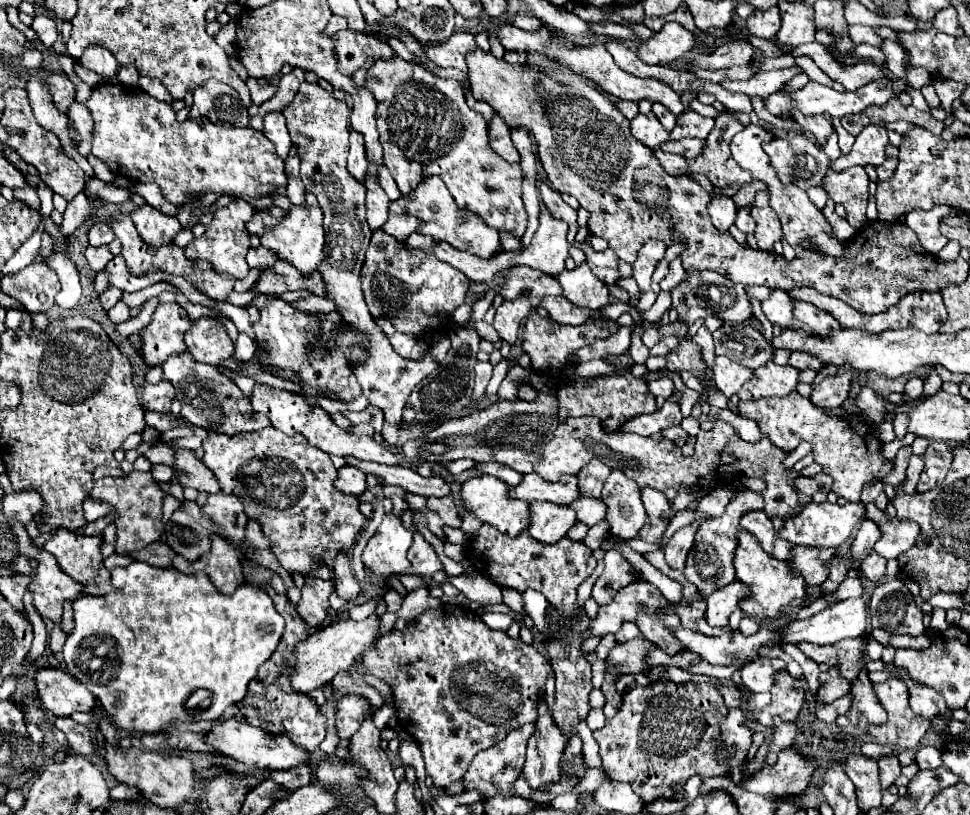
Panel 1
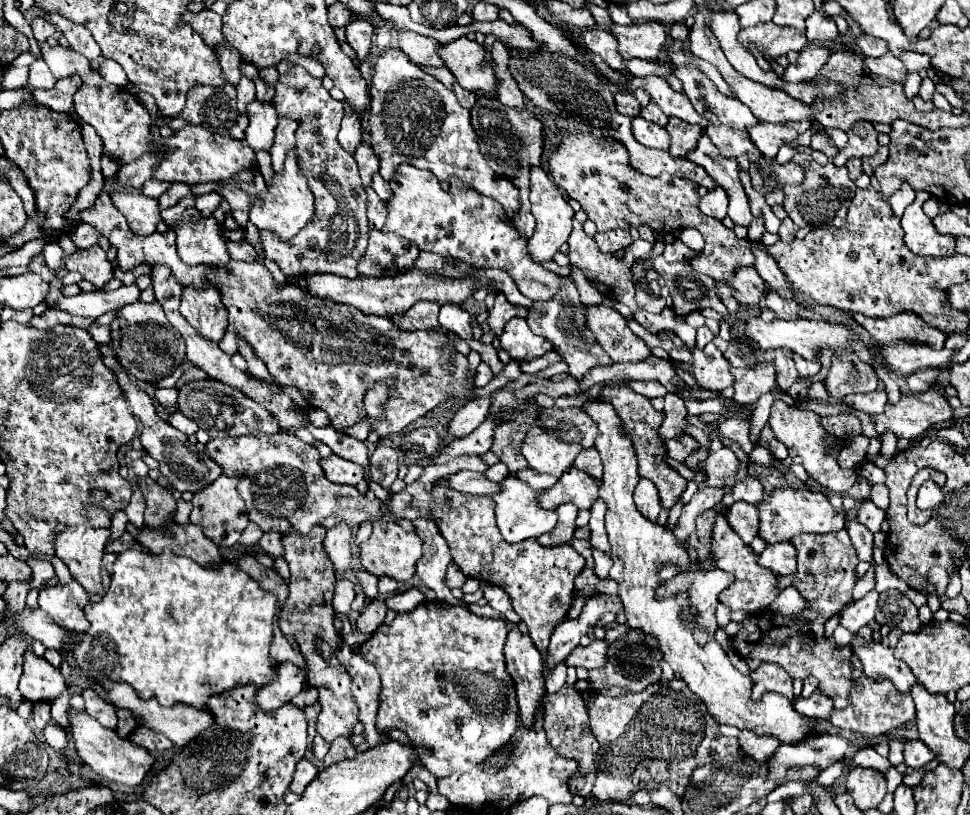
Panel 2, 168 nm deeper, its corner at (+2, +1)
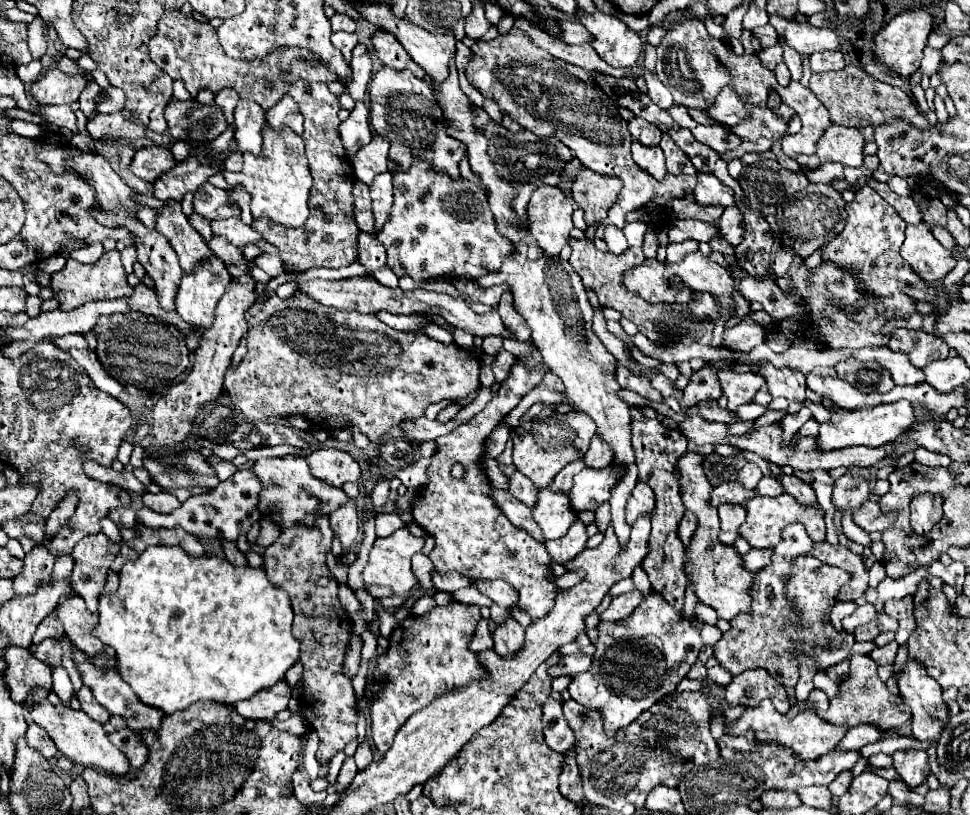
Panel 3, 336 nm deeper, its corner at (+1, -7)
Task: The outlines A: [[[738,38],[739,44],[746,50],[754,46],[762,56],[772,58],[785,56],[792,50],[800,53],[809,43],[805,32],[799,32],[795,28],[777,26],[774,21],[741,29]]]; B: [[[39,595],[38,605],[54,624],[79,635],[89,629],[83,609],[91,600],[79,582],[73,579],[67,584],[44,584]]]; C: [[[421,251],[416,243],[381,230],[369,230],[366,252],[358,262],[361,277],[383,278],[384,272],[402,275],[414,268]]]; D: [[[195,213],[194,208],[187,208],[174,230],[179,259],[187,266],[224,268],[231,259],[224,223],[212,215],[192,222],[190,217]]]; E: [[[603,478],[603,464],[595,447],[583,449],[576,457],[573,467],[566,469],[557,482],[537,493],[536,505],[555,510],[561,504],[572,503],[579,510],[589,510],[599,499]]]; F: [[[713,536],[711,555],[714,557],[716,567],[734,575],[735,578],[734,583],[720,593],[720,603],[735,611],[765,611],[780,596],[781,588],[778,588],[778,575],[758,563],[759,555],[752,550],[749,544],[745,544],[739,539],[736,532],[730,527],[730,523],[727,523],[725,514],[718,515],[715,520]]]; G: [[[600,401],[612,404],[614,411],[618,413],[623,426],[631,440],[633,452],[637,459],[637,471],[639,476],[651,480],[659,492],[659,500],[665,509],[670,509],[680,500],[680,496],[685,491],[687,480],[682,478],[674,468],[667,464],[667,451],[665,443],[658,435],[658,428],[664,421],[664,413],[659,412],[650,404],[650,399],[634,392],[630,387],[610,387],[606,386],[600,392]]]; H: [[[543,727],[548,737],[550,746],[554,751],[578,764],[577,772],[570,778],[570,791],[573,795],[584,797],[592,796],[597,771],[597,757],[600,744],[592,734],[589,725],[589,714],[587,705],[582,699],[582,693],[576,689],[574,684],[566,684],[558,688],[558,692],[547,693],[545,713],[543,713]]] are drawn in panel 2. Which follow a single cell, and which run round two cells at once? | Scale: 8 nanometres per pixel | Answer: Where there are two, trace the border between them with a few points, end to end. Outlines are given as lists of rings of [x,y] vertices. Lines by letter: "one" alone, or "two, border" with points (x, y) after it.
A: one
B: one
C: one
D: one
E: two, border (573, 467), (584, 471), (600, 483)
F: one
G: one
H: one

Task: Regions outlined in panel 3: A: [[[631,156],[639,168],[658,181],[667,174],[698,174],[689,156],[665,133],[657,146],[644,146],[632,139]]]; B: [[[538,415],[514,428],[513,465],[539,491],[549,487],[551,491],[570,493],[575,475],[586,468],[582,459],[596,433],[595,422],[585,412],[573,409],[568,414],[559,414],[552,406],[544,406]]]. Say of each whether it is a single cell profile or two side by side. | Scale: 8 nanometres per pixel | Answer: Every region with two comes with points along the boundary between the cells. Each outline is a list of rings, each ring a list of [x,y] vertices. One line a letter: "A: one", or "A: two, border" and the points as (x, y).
A: two, border (658, 144), (664, 156), (664, 166), (668, 173)
B: two, border (581, 459), (579, 457), (567, 463), (556, 474), (549, 486)

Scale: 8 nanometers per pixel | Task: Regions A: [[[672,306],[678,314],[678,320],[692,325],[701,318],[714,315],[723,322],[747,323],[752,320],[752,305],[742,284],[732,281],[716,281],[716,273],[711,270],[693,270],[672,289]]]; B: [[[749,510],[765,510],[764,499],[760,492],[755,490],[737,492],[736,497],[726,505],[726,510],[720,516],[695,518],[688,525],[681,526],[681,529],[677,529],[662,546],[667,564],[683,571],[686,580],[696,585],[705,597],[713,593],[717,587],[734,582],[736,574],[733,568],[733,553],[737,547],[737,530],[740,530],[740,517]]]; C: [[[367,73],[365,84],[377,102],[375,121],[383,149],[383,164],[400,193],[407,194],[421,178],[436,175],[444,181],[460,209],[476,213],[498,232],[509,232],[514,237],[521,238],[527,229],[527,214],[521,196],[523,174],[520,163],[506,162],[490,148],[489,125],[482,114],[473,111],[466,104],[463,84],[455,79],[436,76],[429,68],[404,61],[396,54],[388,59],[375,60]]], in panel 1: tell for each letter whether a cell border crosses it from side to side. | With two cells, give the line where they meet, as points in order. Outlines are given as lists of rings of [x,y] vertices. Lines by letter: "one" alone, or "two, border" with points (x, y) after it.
A: one
B: two, border (711, 518), (706, 520), (695, 531), (691, 547), (686, 555), (683, 570)
C: one

